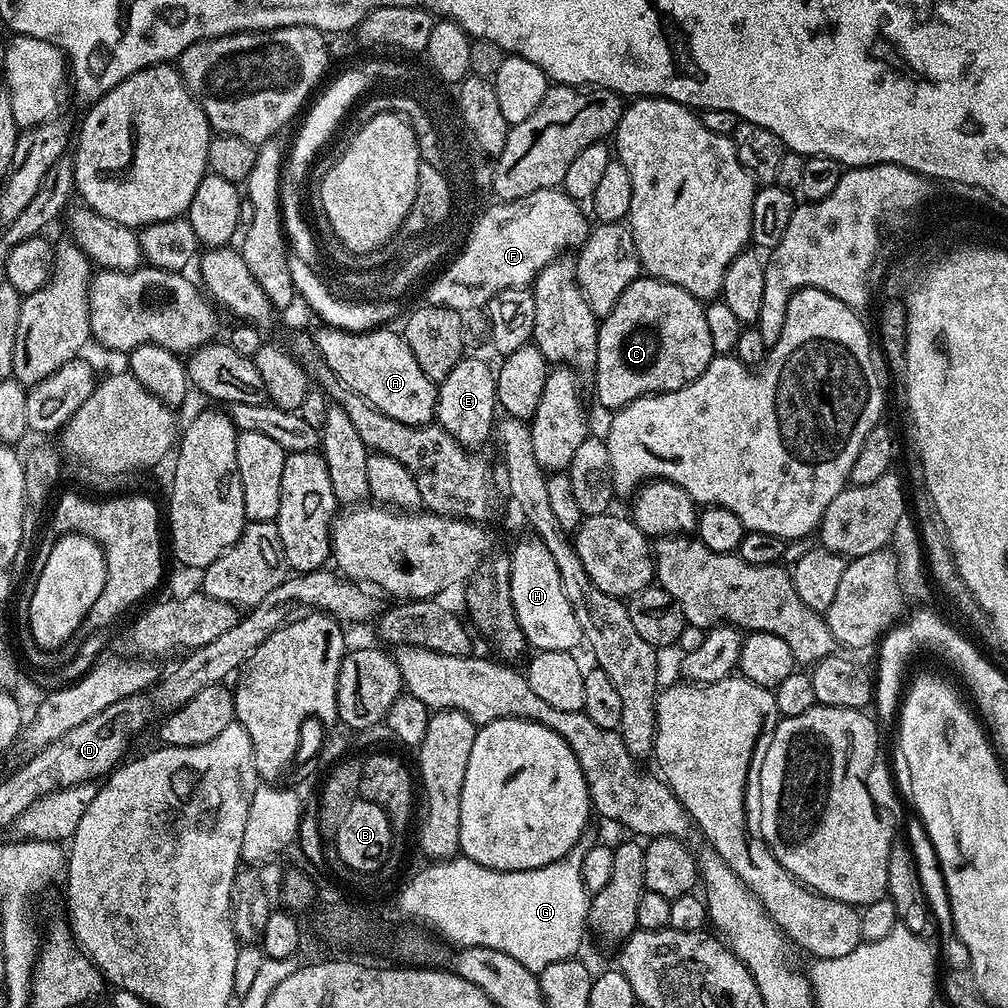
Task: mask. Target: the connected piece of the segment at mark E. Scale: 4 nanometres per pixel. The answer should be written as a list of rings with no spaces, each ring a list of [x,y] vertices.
[[[462,359],[458,366],[454,366],[454,370],[450,370],[445,380],[439,381],[435,417],[440,427],[448,431],[462,447],[480,450],[476,448],[482,447],[484,440],[491,441],[494,436],[494,423],[498,416],[495,396],[494,376],[491,371],[488,373],[487,362]]]

